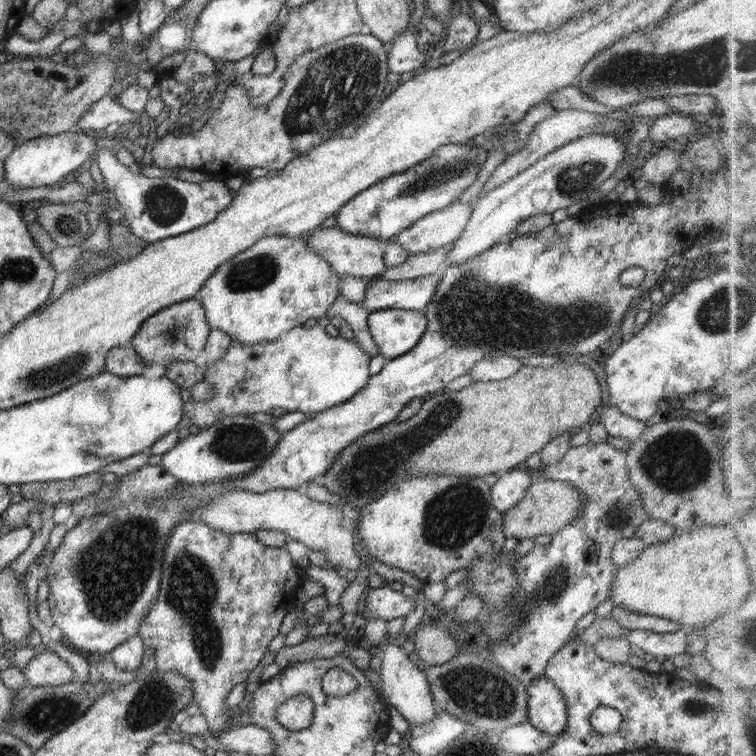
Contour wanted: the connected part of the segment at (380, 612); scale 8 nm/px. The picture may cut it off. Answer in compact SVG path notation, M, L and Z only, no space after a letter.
M390 583L377 588L369 588L365 598L366 607L370 609L370 618L382 618L384 621L400 620L416 608L413 597L406 597L402 591L393 590Z

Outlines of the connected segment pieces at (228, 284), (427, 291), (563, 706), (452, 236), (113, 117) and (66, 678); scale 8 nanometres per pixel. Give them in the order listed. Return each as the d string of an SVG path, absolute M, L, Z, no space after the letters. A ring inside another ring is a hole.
M272 236L261 238L250 246L220 264L216 273L204 282L196 299L204 307L206 321L210 328L225 332L232 341L256 344L270 342L283 337L295 326L303 325L310 318L328 316L332 303L339 295L340 279L328 264L308 243L299 237Z
M437 273L404 281L372 280L368 282L365 297L360 305L370 313L389 308L423 312L430 298L434 296L434 290L438 288L441 278Z
M542 676L526 684L528 720L538 730L558 735L566 730L567 704L561 690L552 680Z
M456 200L448 207L420 218L391 240L404 247L411 255L448 246L464 232L471 211L472 205Z
M108 94L82 114L77 125L73 127L73 132L85 133L86 130L94 130L103 133L110 124L117 123L126 128L138 123L139 118L140 114L124 108L115 97Z
M54 651L34 655L22 668L29 686L60 686L76 680L76 673L68 660L62 659Z

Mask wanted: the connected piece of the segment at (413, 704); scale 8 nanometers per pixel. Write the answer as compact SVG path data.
M383 643L373 650L373 655L382 658L380 667L382 689L392 706L412 725L424 725L432 721L436 715L436 708L425 671L412 663L400 645Z

